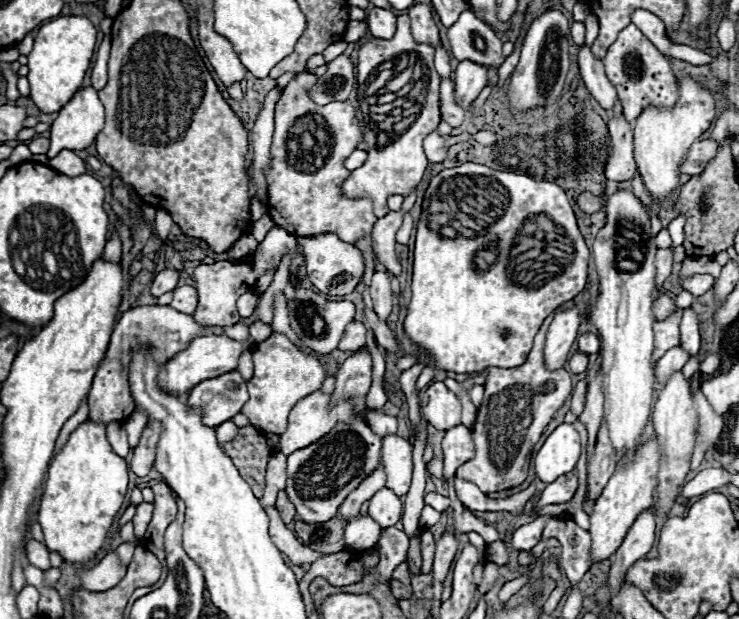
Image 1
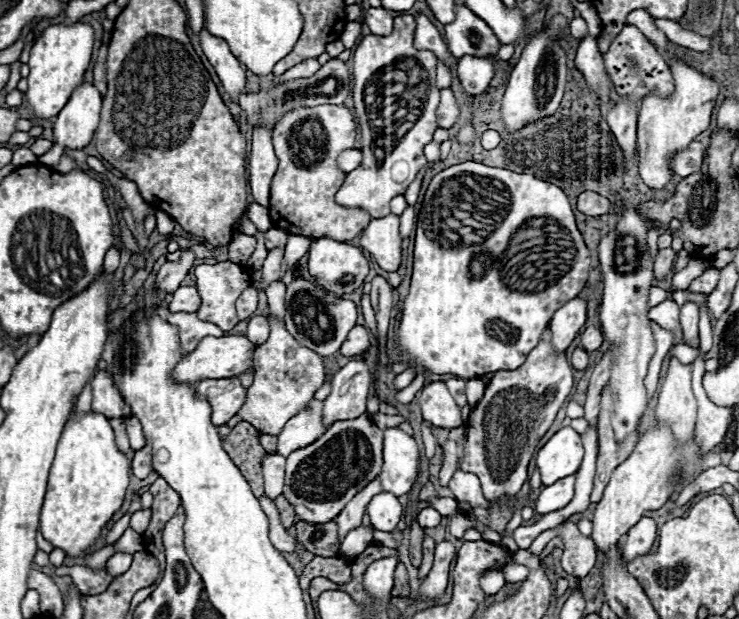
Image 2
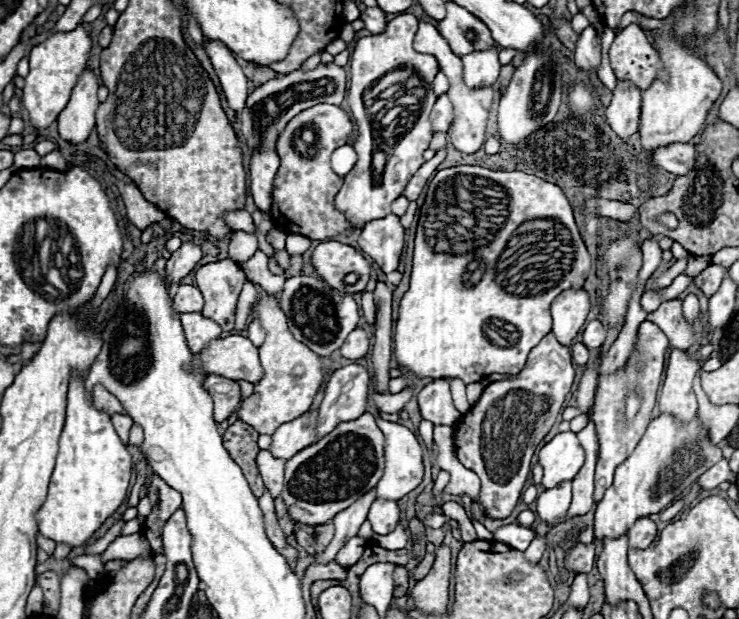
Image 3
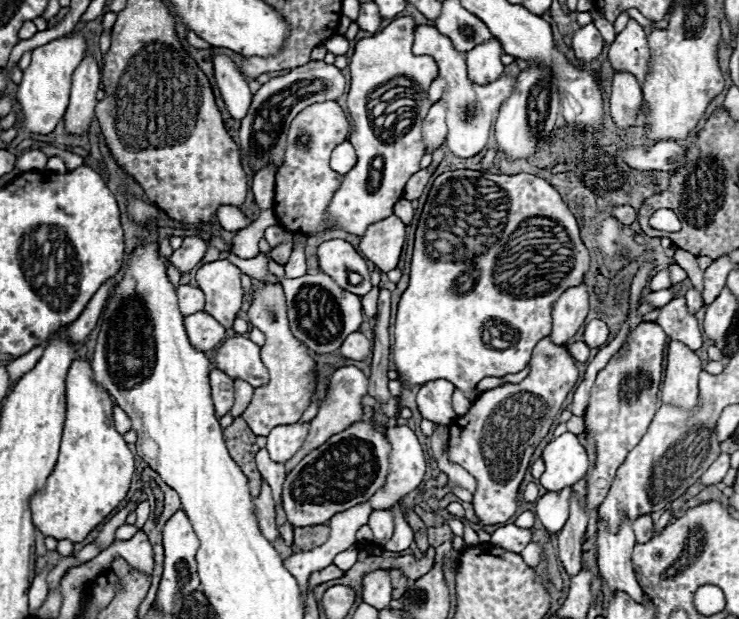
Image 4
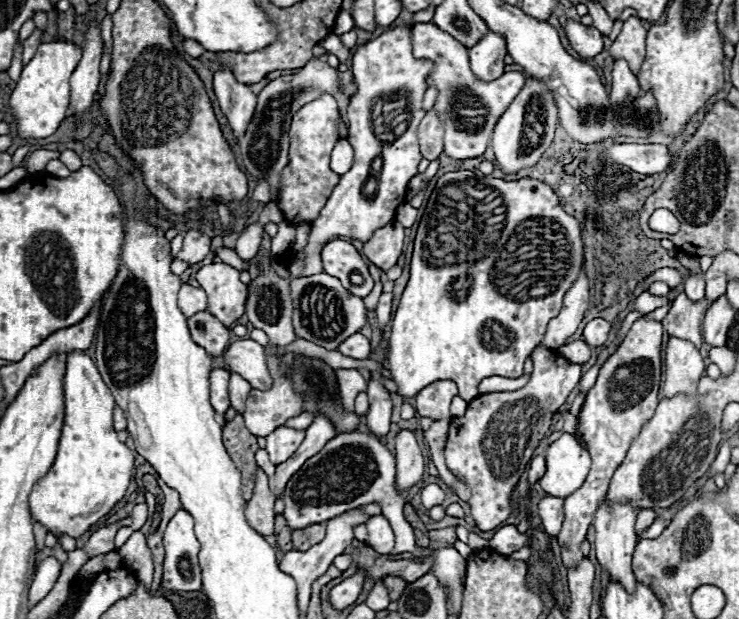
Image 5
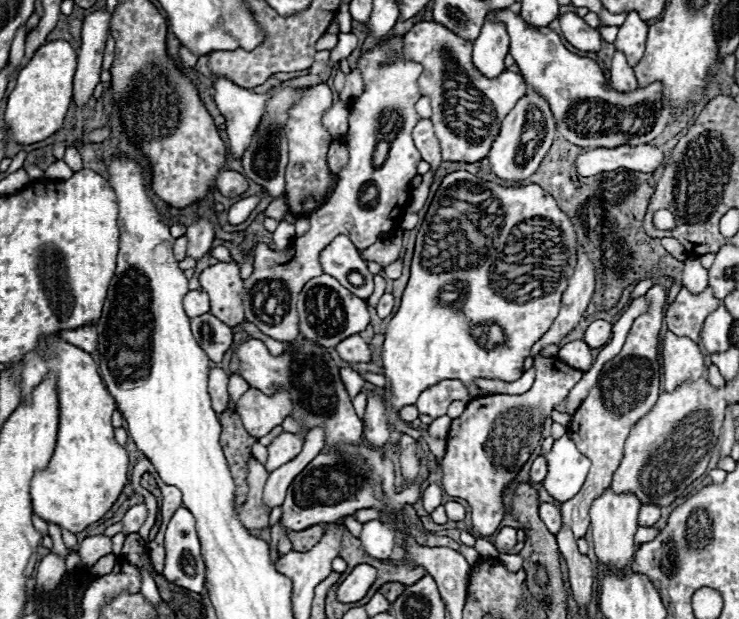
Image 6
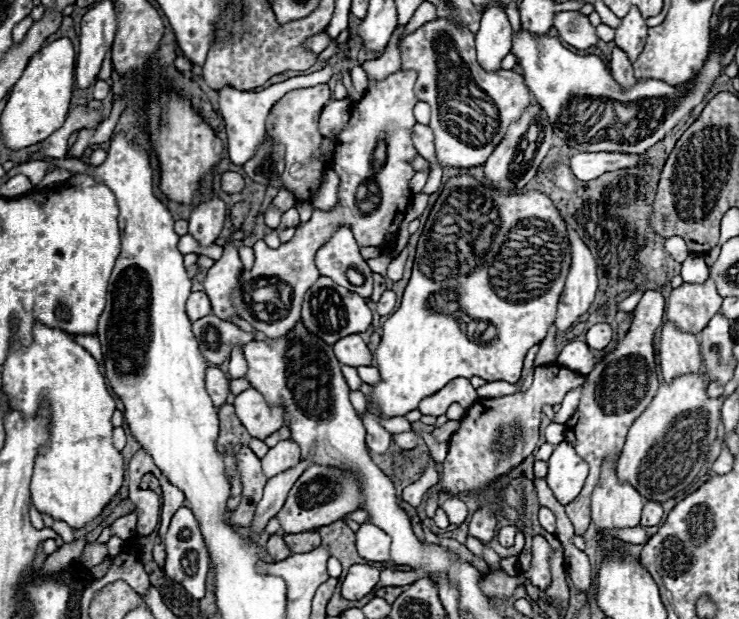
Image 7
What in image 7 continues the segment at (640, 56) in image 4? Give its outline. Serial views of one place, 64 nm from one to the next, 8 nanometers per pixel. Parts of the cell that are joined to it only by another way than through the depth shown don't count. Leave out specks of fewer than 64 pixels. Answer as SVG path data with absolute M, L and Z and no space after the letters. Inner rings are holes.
M636 6L630 8L630 12L622 18L620 26L616 28L616 46L620 46L628 58L634 62L638 58L638 54L642 52L644 48L644 42L646 42L646 20L642 18L640 10Z

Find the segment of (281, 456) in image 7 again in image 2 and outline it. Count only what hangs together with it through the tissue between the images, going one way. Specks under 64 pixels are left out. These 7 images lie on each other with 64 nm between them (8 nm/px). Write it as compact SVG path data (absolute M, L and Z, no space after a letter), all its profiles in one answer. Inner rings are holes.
M310 400L310 404L306 404L304 410L290 418L278 434L276 454L288 458L298 448L304 448L306 444L318 440L318 436L322 436L324 432L326 428L322 426L322 402Z

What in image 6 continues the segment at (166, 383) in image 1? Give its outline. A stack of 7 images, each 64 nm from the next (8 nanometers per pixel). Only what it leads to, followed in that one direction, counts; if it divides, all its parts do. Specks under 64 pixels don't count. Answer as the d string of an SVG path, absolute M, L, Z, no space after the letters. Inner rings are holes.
M298 334L296 340L290 342L292 350L282 352L278 356L272 356L268 348L260 340L248 340L238 346L238 358L240 358L240 376L256 390L264 392L266 396L274 396L280 388L286 388L286 392L292 398L292 418L302 420L302 430L298 436L306 438L306 434L312 428L324 428L326 440L324 450L340 452L344 444L360 444L362 442L362 420L356 416L350 396L344 388L344 382L340 378L340 368L328 354L328 350L302 334ZM326 398L326 400L324 400ZM334 398L334 400L328 400Z

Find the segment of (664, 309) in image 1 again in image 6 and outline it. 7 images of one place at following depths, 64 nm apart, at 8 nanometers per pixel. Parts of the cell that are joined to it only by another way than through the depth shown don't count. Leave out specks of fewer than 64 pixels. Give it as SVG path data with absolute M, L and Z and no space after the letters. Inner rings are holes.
M710 286L700 294L692 294L688 288L682 288L666 310L666 328L678 336L690 336L694 342L700 342L702 324L720 306L720 302L722 300L714 296Z

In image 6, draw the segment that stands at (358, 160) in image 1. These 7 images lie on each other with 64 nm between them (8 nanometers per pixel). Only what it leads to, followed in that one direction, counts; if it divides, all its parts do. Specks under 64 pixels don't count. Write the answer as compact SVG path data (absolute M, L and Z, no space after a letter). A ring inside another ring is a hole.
M334 140L330 144L330 152L328 152L328 166L332 172L340 172L342 164L346 164L346 148L342 142Z

